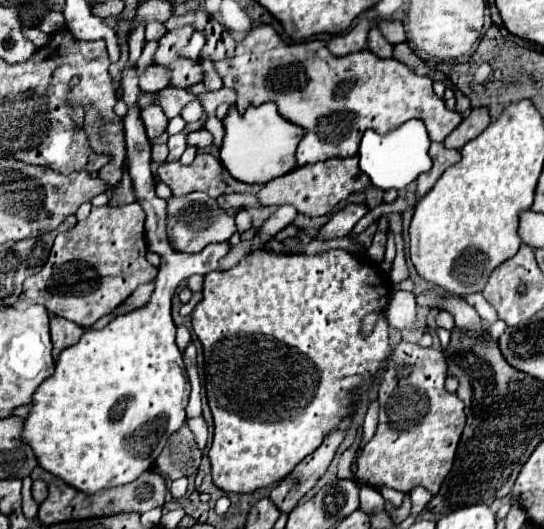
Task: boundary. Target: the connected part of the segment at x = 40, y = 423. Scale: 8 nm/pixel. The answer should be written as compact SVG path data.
M126 63L122 99L132 107L124 117L126 163L134 195L146 213L148 249L162 259L158 277L154 279L154 293L144 307L112 319L100 331L84 331L76 345L60 353L54 375L32 395L34 407L24 425L24 439L32 445L40 467L86 493L130 483L142 471L152 469L166 439L184 425L190 383L182 353L174 343L176 325L170 315L170 301L188 275L206 275L218 269L218 261L230 251L230 243L226 241L206 245L200 253L188 255L176 253L166 241L166 201L154 193L150 143L140 121L140 111L134 107L138 93L136 69Z

